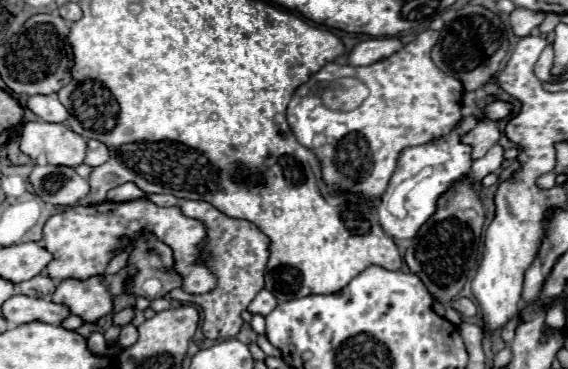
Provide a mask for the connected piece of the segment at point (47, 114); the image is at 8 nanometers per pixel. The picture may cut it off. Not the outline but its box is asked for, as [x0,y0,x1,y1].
[28,95,68,123]

